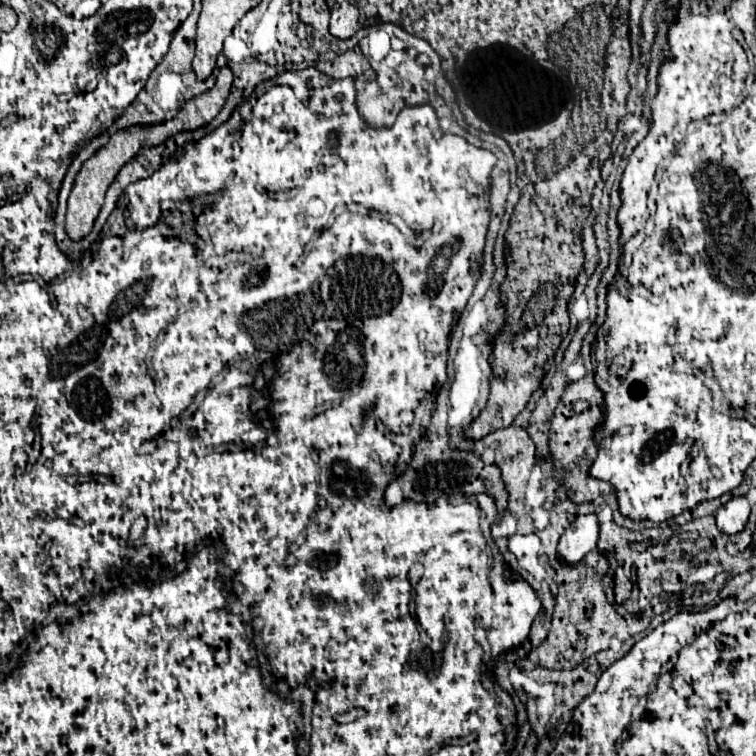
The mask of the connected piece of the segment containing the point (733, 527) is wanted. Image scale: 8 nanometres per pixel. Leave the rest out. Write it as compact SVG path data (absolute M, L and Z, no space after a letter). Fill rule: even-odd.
M734 497L716 511L718 529L726 535L740 533L746 527L748 517L750 517L750 505L746 497Z

